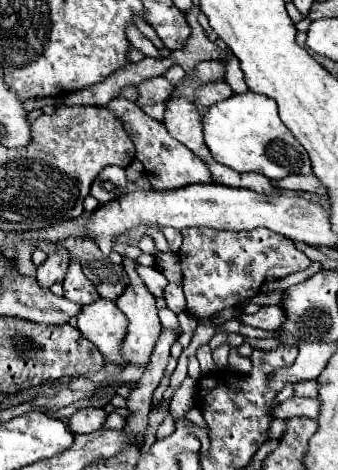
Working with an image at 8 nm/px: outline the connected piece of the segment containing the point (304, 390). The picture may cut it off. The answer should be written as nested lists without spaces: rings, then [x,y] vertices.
[[[316,380],[298,382],[298,384],[294,384],[294,394],[306,396],[306,398],[318,398],[318,382]]]

